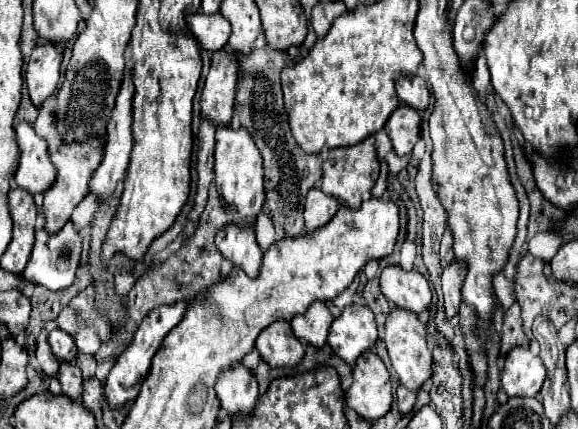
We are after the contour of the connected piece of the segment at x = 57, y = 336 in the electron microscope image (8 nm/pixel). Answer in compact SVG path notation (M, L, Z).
M53 330L53 332L49 332L49 344L51 344L51 348L53 348L53 354L63 362L63 360L67 360L67 362L71 362L71 360L75 360L75 356L77 356L77 346L75 346L75 340L67 334L67 332L63 332L63 330Z

